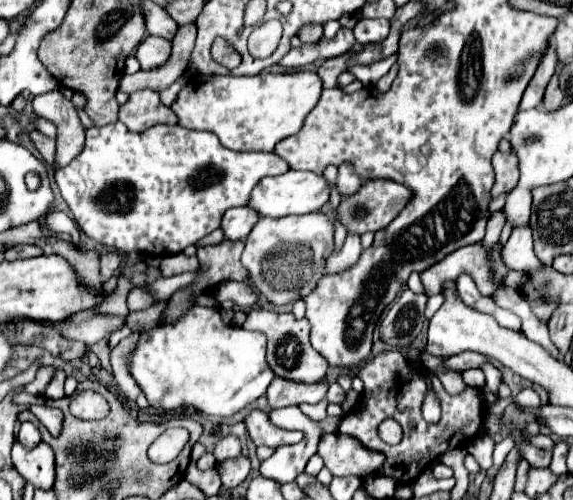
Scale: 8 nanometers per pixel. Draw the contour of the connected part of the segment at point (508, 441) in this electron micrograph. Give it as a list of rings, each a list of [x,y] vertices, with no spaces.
[[[506,435],[494,449],[494,467],[500,467],[504,457],[508,455],[508,451],[514,447],[514,437],[512,435]]]

